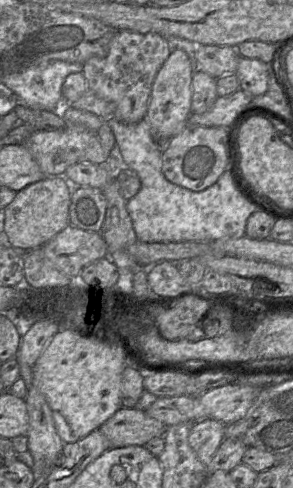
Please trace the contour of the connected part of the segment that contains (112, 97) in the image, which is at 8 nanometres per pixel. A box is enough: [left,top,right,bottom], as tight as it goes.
[83,30,171,123]

